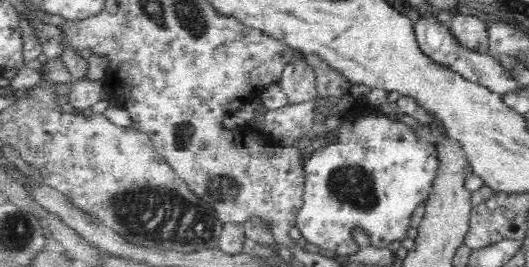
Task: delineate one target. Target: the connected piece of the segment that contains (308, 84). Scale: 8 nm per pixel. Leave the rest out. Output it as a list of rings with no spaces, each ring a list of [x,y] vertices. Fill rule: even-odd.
[[[306,61],[287,65],[279,84],[287,94],[289,104],[307,103],[317,97],[315,74]]]

